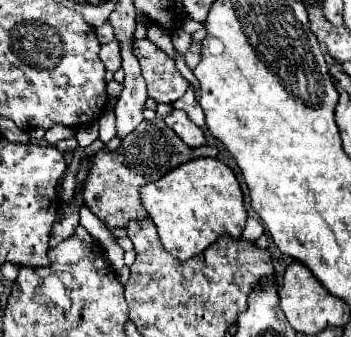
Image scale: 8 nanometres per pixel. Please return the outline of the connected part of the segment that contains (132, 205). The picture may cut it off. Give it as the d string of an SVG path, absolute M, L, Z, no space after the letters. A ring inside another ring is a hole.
M156 117L154 121L142 121L128 137L122 139L122 145L116 151L98 151L94 155L94 163L84 189L84 203L100 221L112 227L122 227L130 219L142 219L148 215L140 201L140 187L158 181L162 175L190 161L192 157L216 155L216 147L210 145L190 149L182 139L178 139L178 135L164 123L162 117Z

